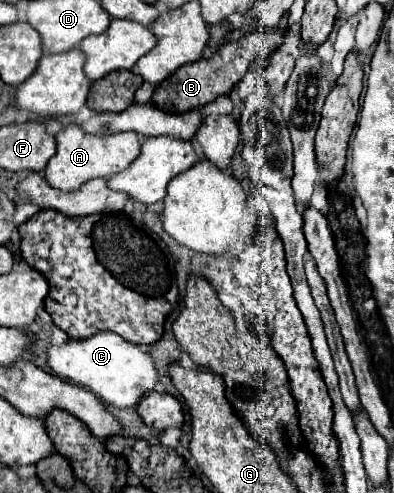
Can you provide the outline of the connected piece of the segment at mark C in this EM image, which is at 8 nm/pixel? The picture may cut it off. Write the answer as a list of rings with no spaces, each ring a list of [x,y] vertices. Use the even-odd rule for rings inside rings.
[[[99,332],[85,340],[69,340],[61,346],[49,346],[47,366],[59,378],[93,392],[101,402],[115,408],[135,406],[141,396],[147,390],[153,390],[157,384],[157,370],[153,358],[115,332]]]

